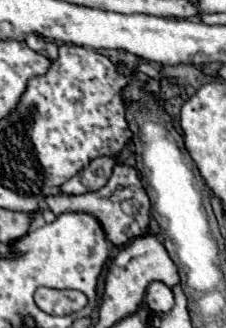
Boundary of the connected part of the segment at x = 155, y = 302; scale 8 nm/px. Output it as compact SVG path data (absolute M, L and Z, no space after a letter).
M151 282L145 294L145 302L153 312L169 312L169 308L173 308L173 292L163 282Z

